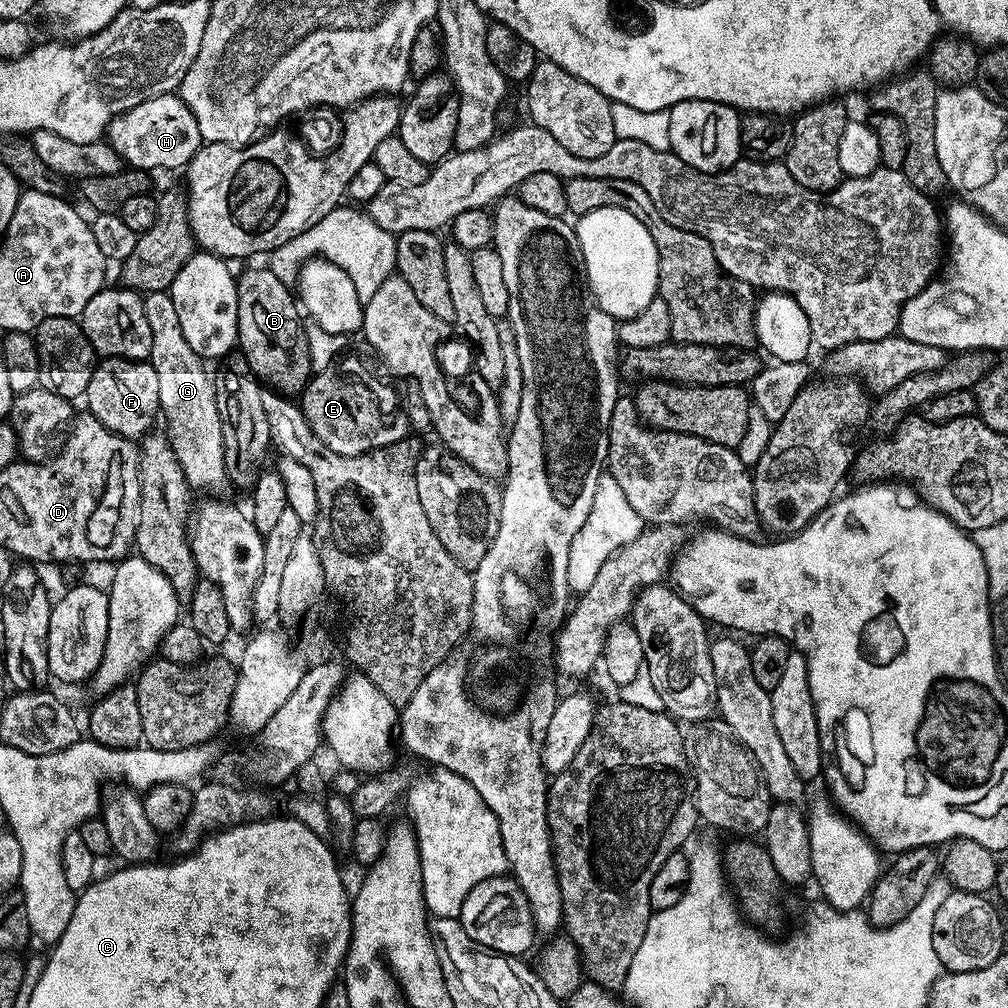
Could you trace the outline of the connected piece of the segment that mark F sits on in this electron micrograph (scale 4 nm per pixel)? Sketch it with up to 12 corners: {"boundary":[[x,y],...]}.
{"boundary":[[148,360],[97,363],[83,399],[114,434],[135,441],[160,412]]}

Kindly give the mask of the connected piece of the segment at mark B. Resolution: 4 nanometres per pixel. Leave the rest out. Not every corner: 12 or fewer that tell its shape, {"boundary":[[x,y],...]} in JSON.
{"boundary":[[236,276],[236,339],[257,380],[303,393],[314,373],[293,289]]}

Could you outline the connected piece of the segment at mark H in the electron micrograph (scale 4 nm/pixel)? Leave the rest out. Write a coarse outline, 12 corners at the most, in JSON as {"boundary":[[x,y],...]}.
{"boundary":[[155,96],[106,143],[127,167],[183,169],[202,146],[190,106]]}

